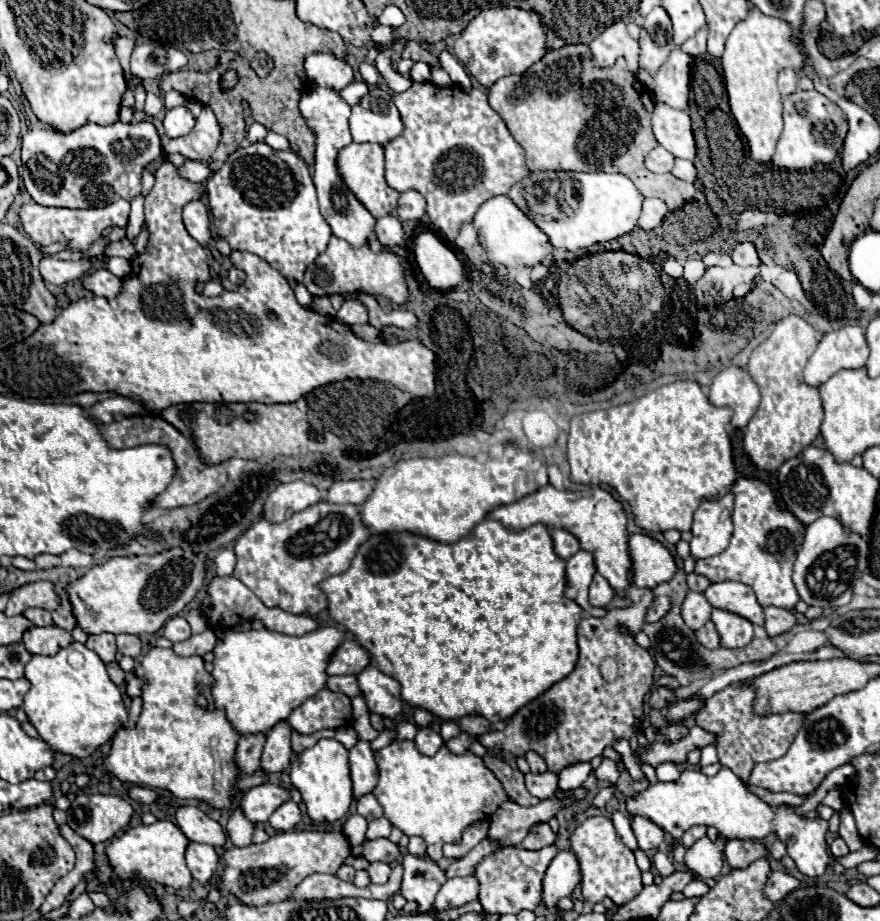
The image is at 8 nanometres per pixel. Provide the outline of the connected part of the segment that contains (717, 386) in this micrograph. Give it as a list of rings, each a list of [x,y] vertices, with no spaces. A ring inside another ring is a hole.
[[[730,365],[714,377],[708,397],[716,407],[734,409],[732,425],[744,429],[760,403],[760,387],[746,369]]]

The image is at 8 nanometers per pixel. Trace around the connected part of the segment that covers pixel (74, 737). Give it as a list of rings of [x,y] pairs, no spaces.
[[[72,643],[54,657],[32,655],[24,677],[32,687],[26,693],[22,707],[40,737],[58,753],[78,759],[92,757],[128,723],[128,707],[120,689],[108,677],[104,661],[82,643]]]

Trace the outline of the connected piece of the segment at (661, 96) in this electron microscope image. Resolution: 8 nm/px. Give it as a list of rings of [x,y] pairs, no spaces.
[[[678,47],[672,49],[668,61],[656,73],[650,95],[654,101],[666,103],[674,109],[688,109],[688,91],[690,91],[690,61],[692,57],[682,53]]]

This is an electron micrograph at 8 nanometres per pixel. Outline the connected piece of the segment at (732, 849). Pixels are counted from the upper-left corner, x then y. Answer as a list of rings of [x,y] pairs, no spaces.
[[[730,839],[726,843],[726,861],[730,869],[746,869],[758,859],[764,859],[768,855],[766,847],[760,841],[742,841],[742,839]]]

